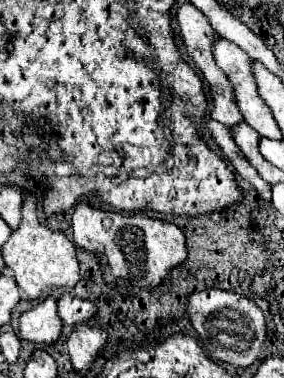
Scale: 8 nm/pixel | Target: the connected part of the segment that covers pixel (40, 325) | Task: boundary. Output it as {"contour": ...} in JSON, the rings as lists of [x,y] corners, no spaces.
{"contour":[[[53,298],[37,304],[35,308],[27,310],[19,318],[19,334],[29,342],[39,342],[43,346],[55,344],[61,336],[63,322],[57,314],[57,304]]]}

